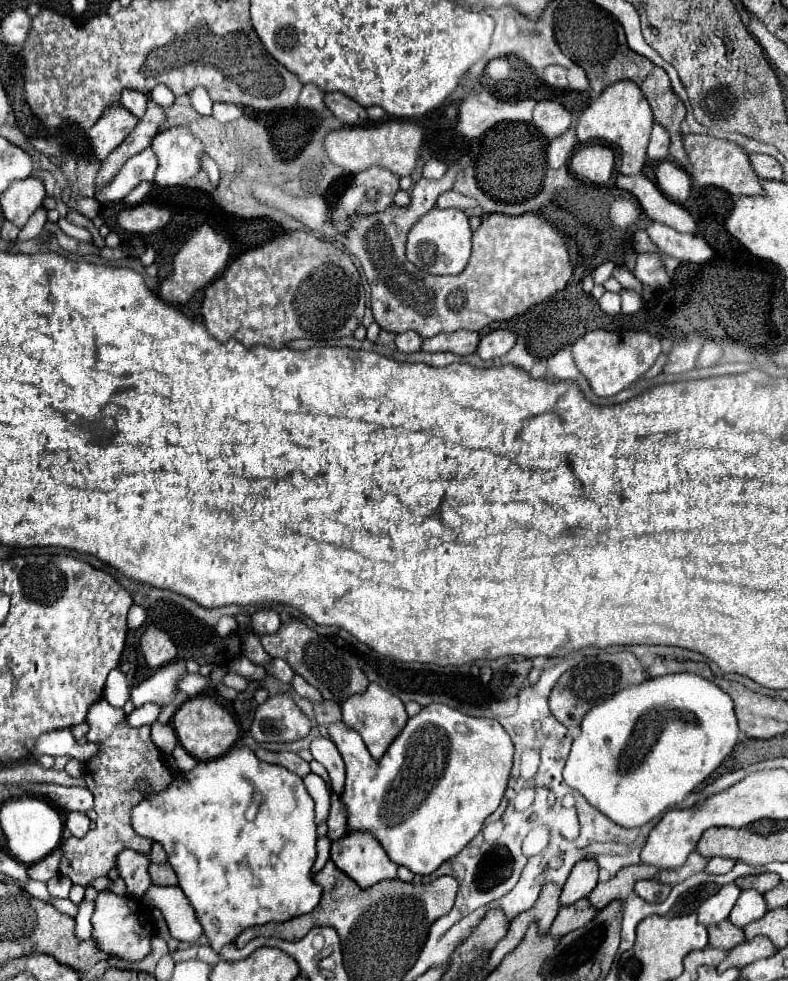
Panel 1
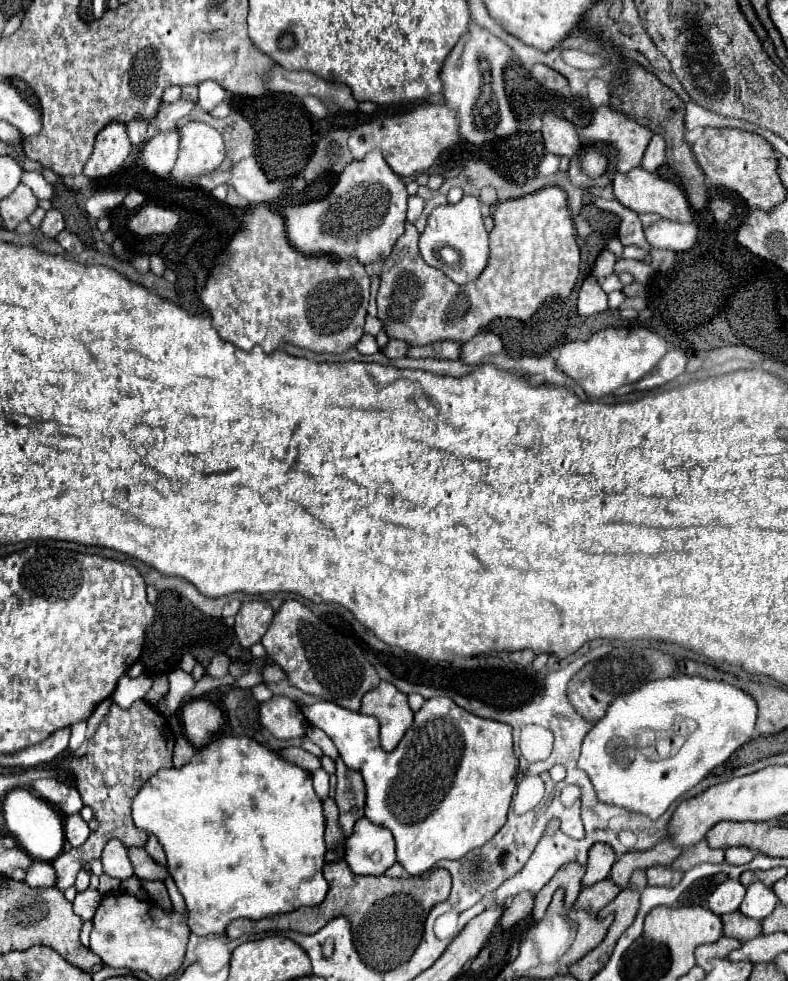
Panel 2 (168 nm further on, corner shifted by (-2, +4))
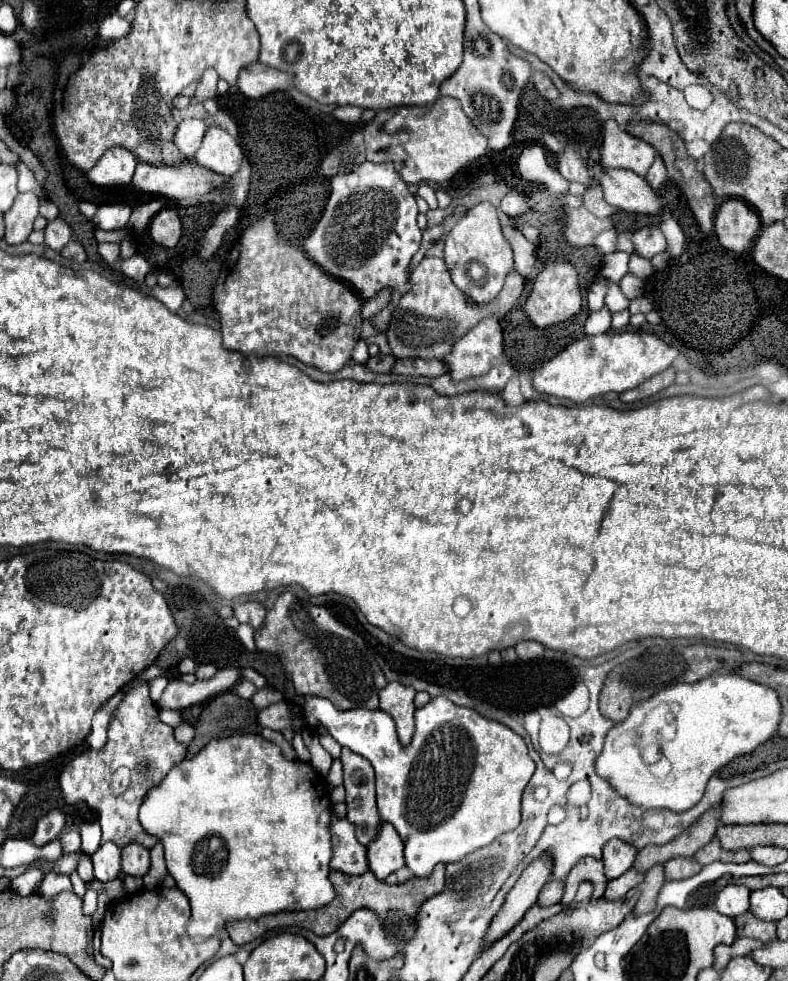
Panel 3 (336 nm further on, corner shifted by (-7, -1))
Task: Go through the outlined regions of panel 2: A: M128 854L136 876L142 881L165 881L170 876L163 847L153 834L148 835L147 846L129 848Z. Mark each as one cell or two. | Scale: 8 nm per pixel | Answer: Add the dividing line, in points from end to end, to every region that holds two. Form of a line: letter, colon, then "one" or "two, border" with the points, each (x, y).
A: two, border (144, 846), (144, 849), (154, 859), (165, 866)

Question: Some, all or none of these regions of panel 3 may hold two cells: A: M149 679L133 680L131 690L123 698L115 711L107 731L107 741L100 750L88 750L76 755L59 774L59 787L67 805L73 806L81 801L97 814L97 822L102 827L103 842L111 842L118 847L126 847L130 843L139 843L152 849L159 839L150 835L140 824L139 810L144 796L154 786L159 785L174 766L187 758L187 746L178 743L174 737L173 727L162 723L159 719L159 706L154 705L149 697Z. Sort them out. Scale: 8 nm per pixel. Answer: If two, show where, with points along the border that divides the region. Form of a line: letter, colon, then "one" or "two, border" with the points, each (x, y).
A: one

